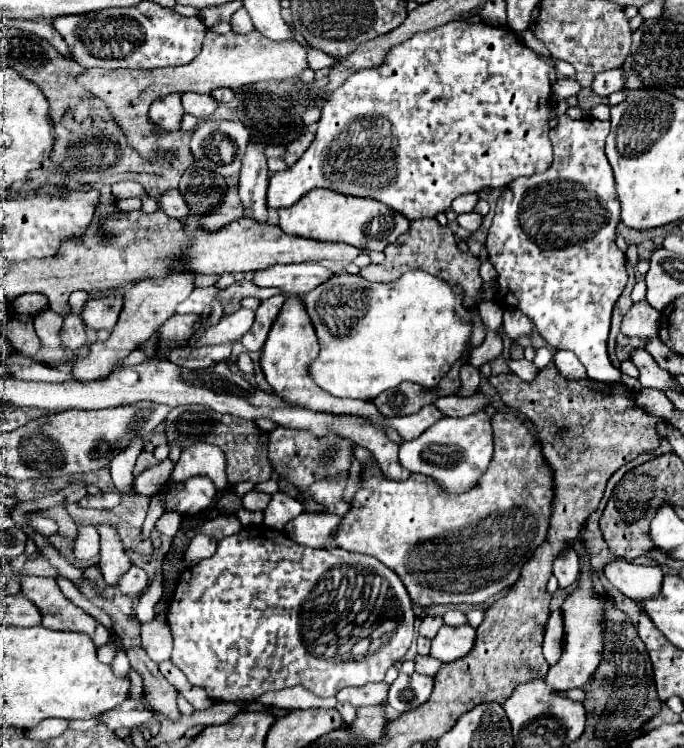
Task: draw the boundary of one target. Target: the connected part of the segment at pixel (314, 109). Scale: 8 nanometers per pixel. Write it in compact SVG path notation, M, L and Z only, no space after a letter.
M310 105L310 107L306 107L304 113L302 113L302 123L304 123L304 127L308 127L308 125L312 125L312 123L318 123L318 121L320 121L320 105Z

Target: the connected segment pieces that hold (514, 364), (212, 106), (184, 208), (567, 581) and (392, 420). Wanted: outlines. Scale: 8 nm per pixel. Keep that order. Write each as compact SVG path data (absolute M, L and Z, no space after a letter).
M520 359L520 361L508 361L508 367L510 367L510 371L512 373L516 373L520 379L524 379L524 381L532 381L534 377L536 377L536 373L538 373L538 369L534 367L534 363L530 363L530 361L526 361L526 359Z
M184 93L182 105L184 105L186 113L190 113L198 119L208 119L218 107L218 103L210 95L200 95L200 93Z
M170 189L170 191L166 191L166 193L162 195L162 199L160 199L160 209L162 209L168 217L178 219L178 221L182 221L184 217L190 215L188 203L184 201L184 197L180 195L178 189Z
M572 547L564 549L556 559L554 559L554 565L552 565L552 573L554 577L558 579L560 587L568 587L576 581L578 573L580 573L580 565L578 565L578 555Z
M428 405L422 411L414 413L414 415L406 415L406 417L386 417L386 425L396 429L398 435L402 437L402 441L412 441L416 439L420 433L424 433L430 425L434 425L440 419L440 411L436 411L436 407Z

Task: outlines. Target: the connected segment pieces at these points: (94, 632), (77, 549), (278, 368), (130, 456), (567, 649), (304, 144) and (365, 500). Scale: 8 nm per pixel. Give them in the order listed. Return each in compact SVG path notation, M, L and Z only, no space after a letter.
M26 577L20 593L40 609L42 627L58 629L58 631L88 633L92 635L98 647L112 641L106 627L100 625L92 615L76 607L72 601L68 601L54 579Z
M80 525L78 527L78 535L74 541L74 555L76 559L92 559L94 555L98 555L98 535L96 529L92 525Z
M288 295L280 315L276 317L268 339L262 347L262 357L260 357L260 367L266 375L266 381L270 383L272 391L286 401L288 405L294 407L302 407L302 409L310 409L310 411L326 411L326 413L352 413L352 415L362 415L368 417L372 421L378 419L378 409L374 407L372 401L358 401L358 399L336 399L332 395L328 395L326 391L316 389L316 385L312 383L312 379L308 377L308 365L312 363L312 359L316 359L318 355L318 337L316 337L316 329L312 325L312 319L308 317L308 311L304 307L302 297L298 295Z
M136 435L124 451L120 451L120 453L114 455L114 459L112 459L112 463L110 463L112 481L114 481L114 485L116 485L120 491L124 491L124 493L130 493L130 491L132 491L132 469L134 469L136 457L138 457L140 451L142 451L142 445L144 445L142 437Z
M586 565L582 571L580 585L562 605L562 617L564 617L564 643L566 645L564 645L564 653L562 653L560 661L554 667L550 667L550 671L548 671L548 687L566 691L566 689L582 687L586 683L586 679L596 671L596 667L600 665L600 659L602 659L600 657L602 643L604 643L604 631L600 627L602 603L596 597L596 591L592 589Z
M306 131L306 133L302 133L298 139L294 139L294 141L288 145L288 151L286 151L286 155L284 155L284 161L286 161L288 165L294 165L294 163L302 157L302 153L310 147L310 143L314 141L314 137L316 137L314 131Z
M496 411L492 415L492 429L494 429L494 457L488 465L488 471L482 475L482 479L478 481L476 487L472 487L466 493L460 495L452 495L448 491L444 491L444 487L440 487L438 481L434 481L432 477L424 477L424 475L410 475L404 483L398 481L388 481L386 477L382 477L382 471L374 465L370 471L364 471L364 485L362 489L356 493L356 497L352 499L352 509L344 515L344 527L340 527L340 531L336 533L334 543L338 547L344 547L348 551L354 553L364 553L370 557L380 559L386 567L392 567L392 571L396 571L396 575L400 575L402 583L406 585L410 597L414 603L418 605L460 605L460 603L468 603L468 605L478 605L484 603L488 597L512 587L522 573L524 563L534 555L534 551L546 543L548 539L548 529L550 529L550 517L552 517L552 499L554 499L554 487L552 487L552 477L550 471L544 463L540 445L534 441L534 437L528 433L526 425L522 423L522 419L514 413L504 413L504 411Z

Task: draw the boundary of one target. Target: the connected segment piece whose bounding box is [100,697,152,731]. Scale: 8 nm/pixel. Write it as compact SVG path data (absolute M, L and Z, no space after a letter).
M128 699L128 703L122 703L120 707L100 715L100 725L116 731L116 729L122 729L122 727L138 727L142 723L148 723L152 719L152 713L144 707L142 701L136 701L136 699Z

